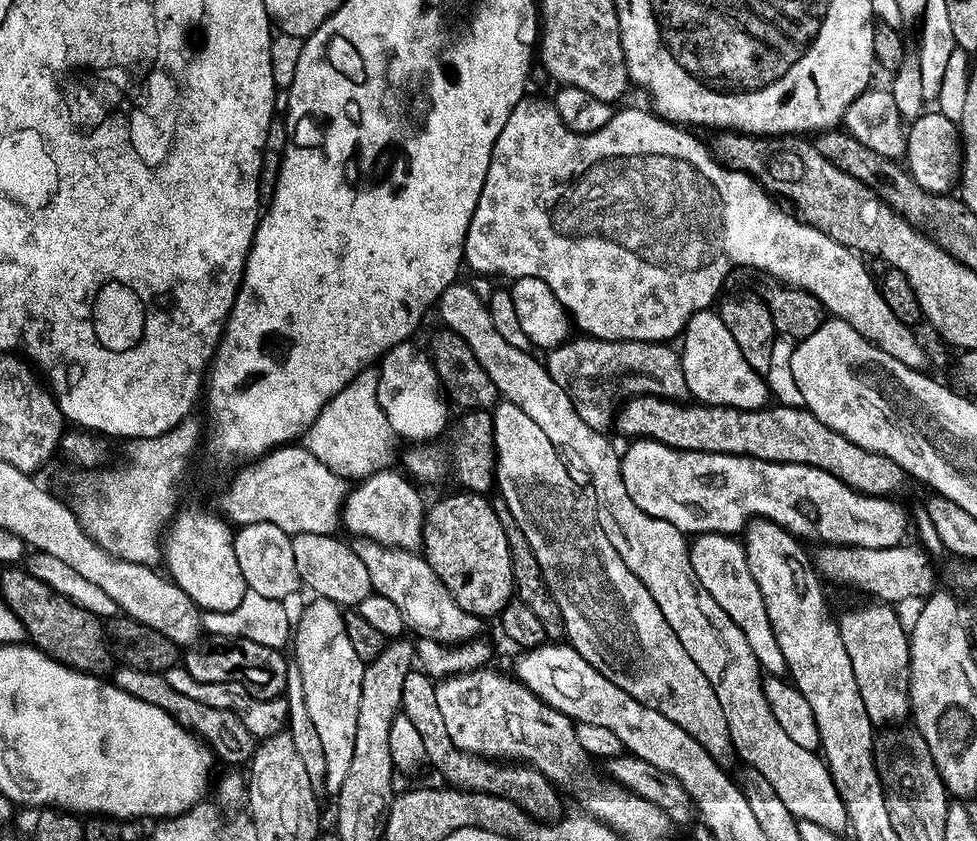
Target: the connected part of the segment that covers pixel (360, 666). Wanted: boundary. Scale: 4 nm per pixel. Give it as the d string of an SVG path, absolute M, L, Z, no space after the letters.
M313 597L299 614L296 620L296 626L294 628L294 660L292 656L292 662L296 664L295 671L302 678L302 680L308 680L308 702L306 704L306 709L309 711L310 718L314 722L314 727L318 730L319 741L322 742L322 750L325 751L325 770L326 783L328 782L330 788L335 790L339 788L342 778L346 776L346 770L350 766L350 758L353 754L353 738L356 733L356 718L358 716L358 698L360 697L360 687L362 686L363 670L365 668L365 663L360 660L357 651L354 650L353 643L350 642L348 634L346 634L346 626L344 625L344 615L339 608L339 605L336 605L330 602L329 599L322 599L320 597Z

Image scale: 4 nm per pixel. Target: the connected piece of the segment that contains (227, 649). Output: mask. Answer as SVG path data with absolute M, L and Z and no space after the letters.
M204 634L197 637L185 649L182 666L192 678L200 682L224 682L242 686L252 697L263 700L277 699L286 687L288 660L277 648L262 645L252 639L225 634Z

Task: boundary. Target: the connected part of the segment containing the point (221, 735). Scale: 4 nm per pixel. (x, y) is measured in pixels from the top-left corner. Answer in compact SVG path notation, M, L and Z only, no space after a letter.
M123 666L117 667L117 669L116 677L114 677L117 688L142 702L150 702L150 706L158 706L158 710L166 710L166 714L170 714L170 718L177 720L183 728L196 733L212 749L213 757L220 759L221 756L224 760L251 761L254 744L246 726L242 726L242 718L238 718L238 714L234 714L230 710L218 710L218 706L206 706L202 702L196 701L195 698L181 694L179 690L174 690L174 686L166 683L159 672L147 672Z

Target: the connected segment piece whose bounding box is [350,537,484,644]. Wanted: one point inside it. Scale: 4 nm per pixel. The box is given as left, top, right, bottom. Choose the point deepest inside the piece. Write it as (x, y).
(404, 576)

